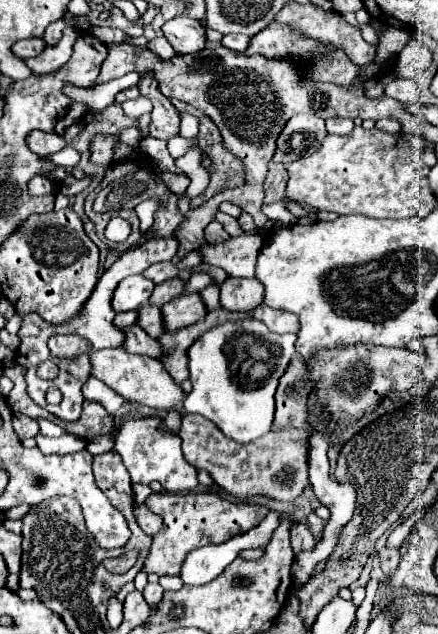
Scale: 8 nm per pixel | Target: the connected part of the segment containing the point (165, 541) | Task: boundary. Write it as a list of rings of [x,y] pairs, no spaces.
[[[153,491],[145,499],[145,505],[149,507],[149,511],[153,511],[163,519],[163,527],[153,535],[153,545],[143,567],[147,573],[157,573],[157,575],[179,575],[187,553],[203,545],[225,543],[231,537],[249,531],[269,513],[269,509],[263,505],[231,503],[213,491],[205,491],[205,493],[155,493]]]

